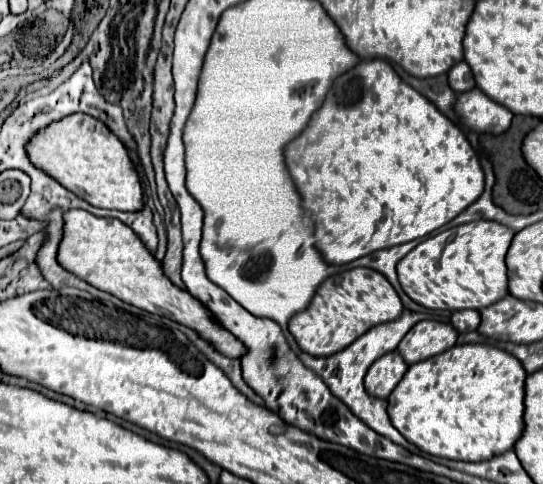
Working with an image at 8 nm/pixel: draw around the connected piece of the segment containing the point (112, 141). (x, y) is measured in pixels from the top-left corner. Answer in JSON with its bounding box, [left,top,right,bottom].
[26,114,144,212]

